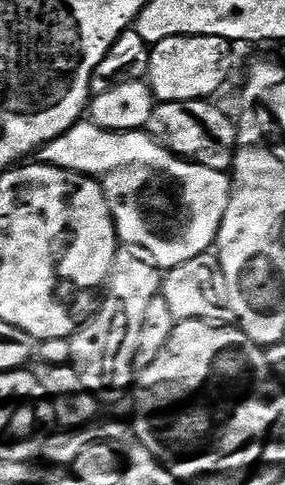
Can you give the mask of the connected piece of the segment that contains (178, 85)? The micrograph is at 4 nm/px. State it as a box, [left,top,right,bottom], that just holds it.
[145,35,232,102]

